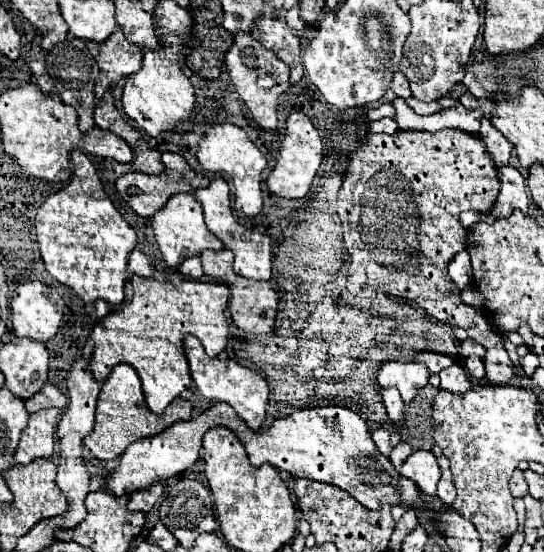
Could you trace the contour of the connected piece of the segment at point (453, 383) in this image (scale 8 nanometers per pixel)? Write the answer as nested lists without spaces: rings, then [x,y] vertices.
[[[458,363],[442,369],[442,371],[440,371],[440,379],[442,379],[440,389],[446,389],[446,391],[458,393],[458,395],[462,395],[462,393],[466,393],[466,391],[472,389],[470,377],[466,375],[466,371],[464,371]]]

